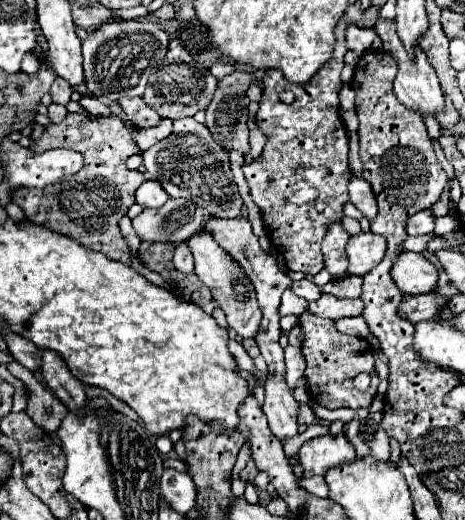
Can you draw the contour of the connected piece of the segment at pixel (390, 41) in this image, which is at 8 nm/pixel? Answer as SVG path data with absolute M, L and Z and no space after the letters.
M380 18L380 20L376 22L376 32L378 32L378 36L380 36L382 42L384 42L384 50L398 62L398 74L396 74L396 78L394 78L394 94L396 94L396 98L398 98L406 108L418 112L420 116L428 116L428 114L430 114L430 116L438 116L440 112L444 112L444 94L442 94L442 90L440 90L438 76L436 76L436 72L434 72L434 68L430 66L430 62L426 60L422 48L416 48L416 60L412 60L412 58L406 54L406 50L404 50L404 46L402 46L400 38L398 38L398 34L396 34L396 22L394 22L394 20L384 20L384 18Z

